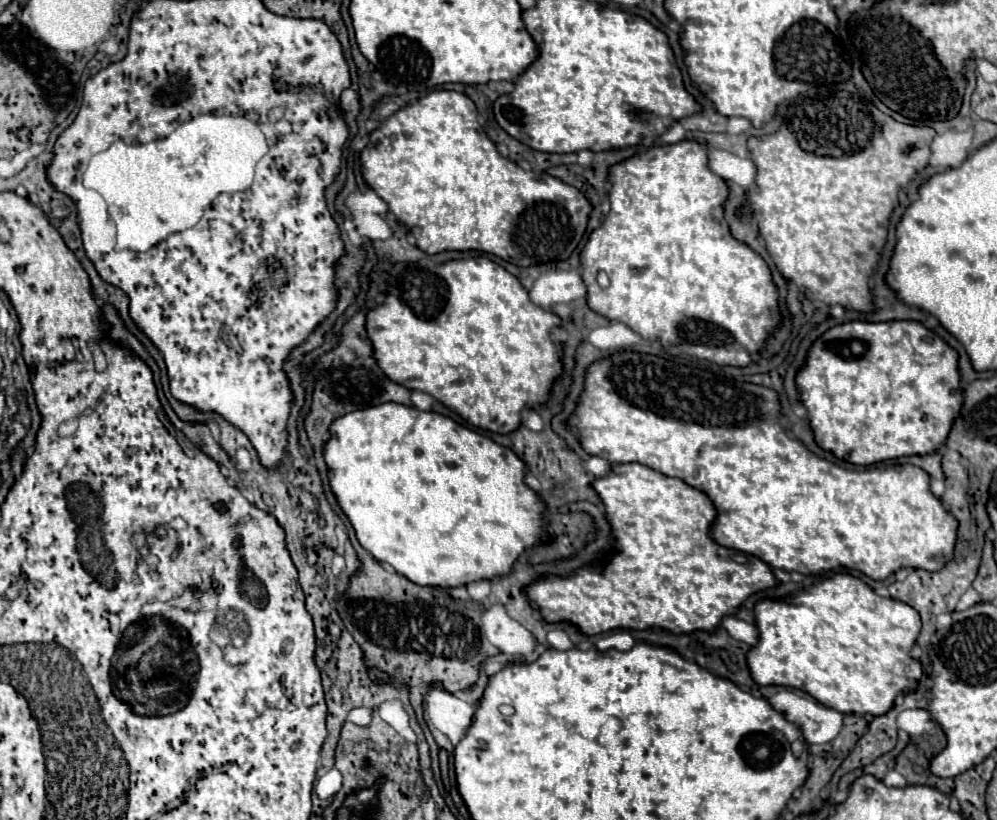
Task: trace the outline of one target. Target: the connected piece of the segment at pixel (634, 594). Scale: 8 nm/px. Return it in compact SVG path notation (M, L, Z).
M623 463L613 465L607 477L595 479L593 487L607 507L607 519L617 539L617 553L597 571L595 567L583 567L567 579L545 577L525 587L525 593L539 607L547 623L571 623L585 635L607 633L611 629L651 627L661 627L675 635L693 631L713 633L721 625L721 619L725 615L735 615L747 597L779 583L765 561L713 541L711 527L717 509L703 491L685 481L657 473L641 463Z

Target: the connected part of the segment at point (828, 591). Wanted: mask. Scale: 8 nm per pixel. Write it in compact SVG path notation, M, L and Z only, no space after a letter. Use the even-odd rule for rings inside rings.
M847 573L823 579L793 599L791 603L765 599L755 605L759 643L747 653L747 661L757 683L801 689L821 705L839 713L873 717L885 715L893 707L897 695L917 689L923 667L909 651L919 637L921 619L913 607L891 597L879 597L869 585Z

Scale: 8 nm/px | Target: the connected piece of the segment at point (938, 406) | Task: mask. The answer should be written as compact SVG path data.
M851 321L829 329L809 349L805 369L797 373L797 387L809 411L817 443L855 465L937 453L963 407L959 353L919 321Z

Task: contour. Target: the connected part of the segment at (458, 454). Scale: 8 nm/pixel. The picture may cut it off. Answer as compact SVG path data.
M385 403L385 405L377 405L377 407L367 407L363 411L347 413L343 417L339 417L337 421L333 421L329 431L331 431L331 439L325 445L325 463L329 467L331 489L339 501L341 509L349 517L359 543L375 559L379 559L381 563L389 563L397 573L405 575L413 583L429 585L429 587L465 587L473 581L505 577L511 573L519 555L523 555L527 549L537 545L537 541L543 545L549 545L555 539L547 531L547 521L545 521L547 507L545 507L543 499L525 483L525 475L527 475L525 463L511 449L497 445L489 437L483 437L483 435L475 433L473 429L467 429L467 427L455 423L453 419L449 419L445 415L439 415L433 411L419 411L415 407L407 407L407 405L399 405L399 403Z

